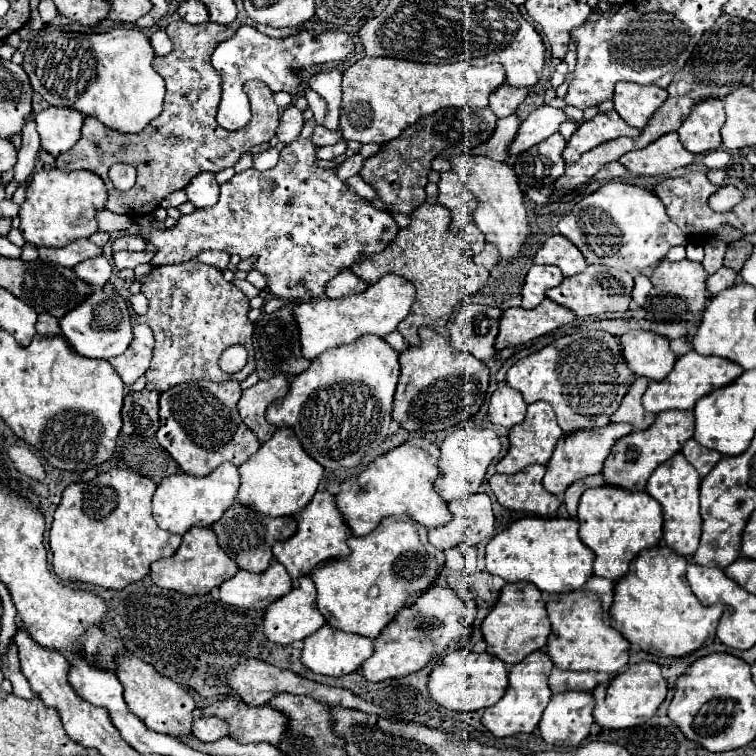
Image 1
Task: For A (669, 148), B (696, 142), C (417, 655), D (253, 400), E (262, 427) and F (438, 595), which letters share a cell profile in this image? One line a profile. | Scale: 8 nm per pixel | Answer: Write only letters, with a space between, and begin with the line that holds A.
A
B
C F
D E

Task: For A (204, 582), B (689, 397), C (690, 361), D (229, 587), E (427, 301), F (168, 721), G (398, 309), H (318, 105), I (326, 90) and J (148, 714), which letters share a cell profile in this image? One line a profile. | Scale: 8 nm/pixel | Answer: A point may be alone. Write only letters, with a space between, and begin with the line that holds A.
A
B C
D
E
F J
G
H
I

